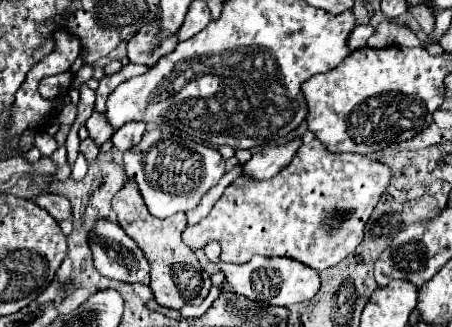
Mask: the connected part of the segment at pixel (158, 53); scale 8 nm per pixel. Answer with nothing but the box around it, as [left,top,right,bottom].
[128,23,176,65]

